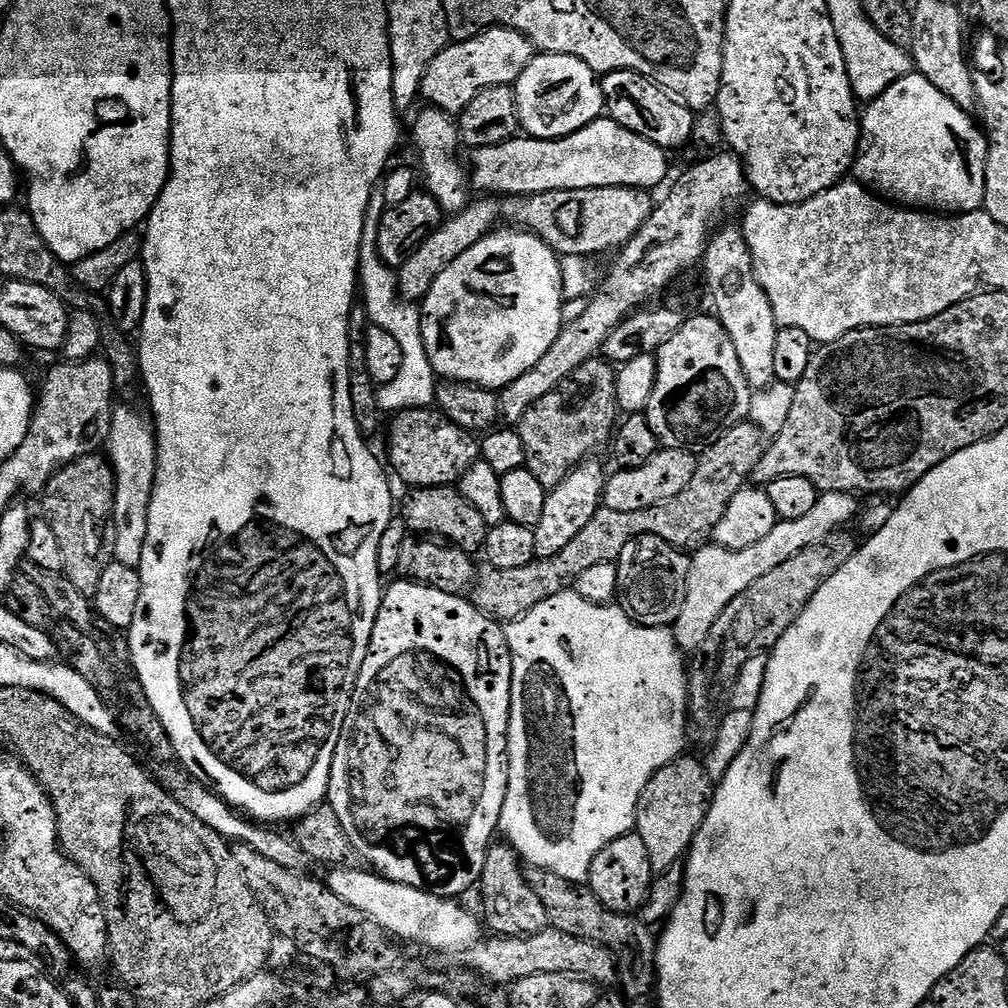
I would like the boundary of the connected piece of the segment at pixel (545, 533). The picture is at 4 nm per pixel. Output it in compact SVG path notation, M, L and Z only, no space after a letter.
M592 458L583 464L577 464L560 485L549 491L542 519L534 530L537 557L558 554L558 550L563 550L586 527L586 522L590 522L590 518L594 518L596 511L602 507L605 483L606 471L596 458Z

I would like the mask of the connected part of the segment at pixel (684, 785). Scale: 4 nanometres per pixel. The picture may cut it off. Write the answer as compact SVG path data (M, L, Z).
M682 754L662 766L646 782L646 790L638 798L636 807L635 835L642 838L650 853L653 873L670 870L670 866L681 863L688 855L702 822L712 805L714 781L706 770L704 760Z

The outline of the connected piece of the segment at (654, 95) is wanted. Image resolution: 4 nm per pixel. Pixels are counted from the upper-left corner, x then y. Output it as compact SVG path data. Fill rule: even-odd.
M610 72L603 77L602 87L607 115L626 130L634 130L634 134L654 142L665 150L693 143L697 113L650 78L637 72Z

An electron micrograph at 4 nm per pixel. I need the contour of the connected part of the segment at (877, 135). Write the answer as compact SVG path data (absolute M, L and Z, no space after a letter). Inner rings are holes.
M913 70L907 76L903 76L894 86L890 86L877 98L871 101L863 109L862 123L860 126L860 147L862 151L857 155L854 165L854 176L859 183L873 193L887 198L900 206L907 206L912 210L927 210L933 214L963 214L965 212L978 212L984 206L984 191L986 190L986 162L988 161L988 138L982 131L981 125L972 121L973 117L969 113L963 112L958 105L950 102L934 82L930 82L919 72Z

